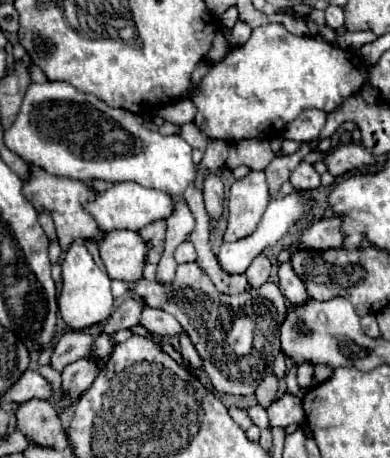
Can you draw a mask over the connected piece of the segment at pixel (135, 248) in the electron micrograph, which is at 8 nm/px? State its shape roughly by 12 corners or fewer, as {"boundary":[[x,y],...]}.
{"boundary":[[112,230],[98,240],[114,280],[140,280],[148,244],[138,232]]}

